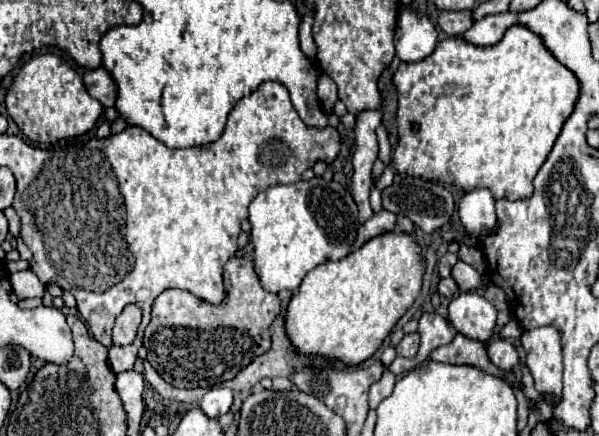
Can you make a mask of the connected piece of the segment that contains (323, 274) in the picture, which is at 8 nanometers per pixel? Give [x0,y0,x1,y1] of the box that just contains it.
[285,233,425,365]

